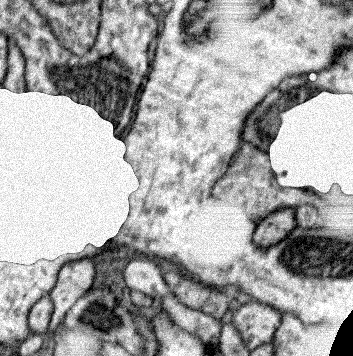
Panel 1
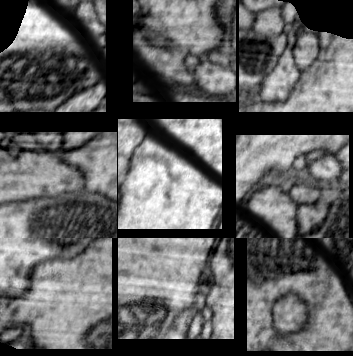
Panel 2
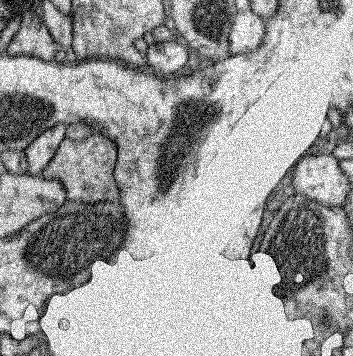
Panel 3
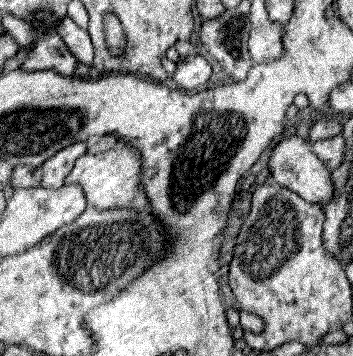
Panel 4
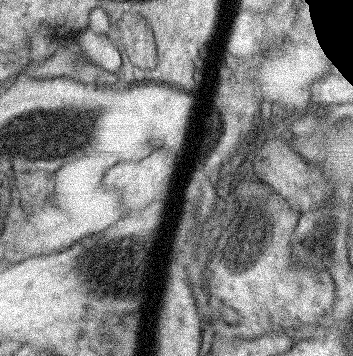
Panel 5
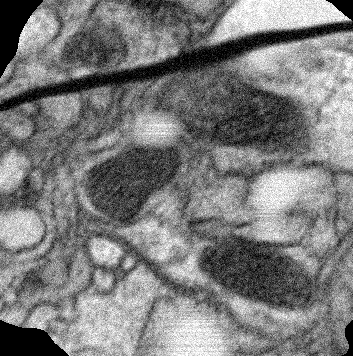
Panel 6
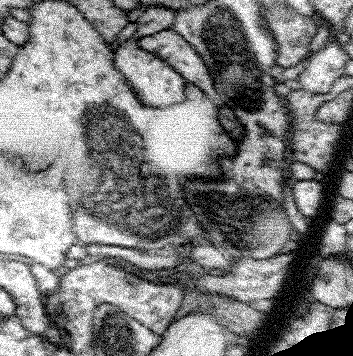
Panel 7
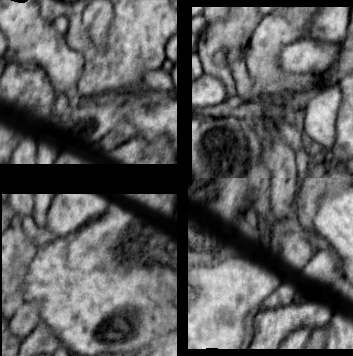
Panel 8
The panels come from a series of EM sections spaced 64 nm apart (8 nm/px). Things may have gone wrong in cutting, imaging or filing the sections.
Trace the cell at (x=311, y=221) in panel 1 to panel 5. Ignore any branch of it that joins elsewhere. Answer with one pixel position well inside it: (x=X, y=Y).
(x=38, y=186)

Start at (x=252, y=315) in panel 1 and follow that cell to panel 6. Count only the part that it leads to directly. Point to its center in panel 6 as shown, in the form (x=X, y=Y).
(x=246, y=340)

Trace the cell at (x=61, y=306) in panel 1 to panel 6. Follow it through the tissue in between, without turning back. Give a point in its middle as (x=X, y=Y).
(x=21, y=226)

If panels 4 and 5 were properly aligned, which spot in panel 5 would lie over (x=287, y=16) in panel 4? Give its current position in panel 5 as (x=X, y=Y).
(x=258, y=8)

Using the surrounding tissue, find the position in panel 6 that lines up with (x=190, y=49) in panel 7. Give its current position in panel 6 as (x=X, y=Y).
(x=280, y=243)

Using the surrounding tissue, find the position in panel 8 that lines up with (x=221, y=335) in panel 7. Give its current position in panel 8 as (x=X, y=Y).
(x=327, y=184)

